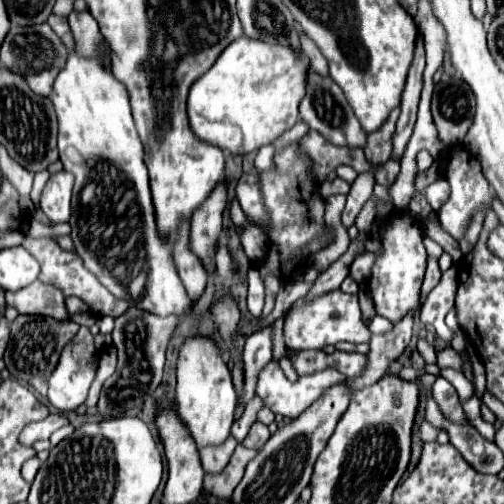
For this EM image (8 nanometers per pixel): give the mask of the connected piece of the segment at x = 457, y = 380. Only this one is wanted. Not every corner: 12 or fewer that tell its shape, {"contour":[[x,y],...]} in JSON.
{"contour":[[446,368],[440,374],[454,386],[461,402],[474,392],[462,372]]}

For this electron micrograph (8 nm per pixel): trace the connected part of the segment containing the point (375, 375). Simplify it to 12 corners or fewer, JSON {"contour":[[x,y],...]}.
{"contour":[[412,315],[388,335],[372,335],[370,367],[358,379],[346,379],[360,391],[386,375],[388,365],[408,347]]}

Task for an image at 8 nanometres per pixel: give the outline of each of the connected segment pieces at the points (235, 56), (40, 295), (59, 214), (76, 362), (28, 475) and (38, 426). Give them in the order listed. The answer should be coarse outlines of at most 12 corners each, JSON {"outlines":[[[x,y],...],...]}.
{"outlines":[[[240,37],[190,89],[190,127],[244,155],[300,121],[306,67]],[[40,281],[6,291],[22,315],[68,319],[62,291]],[[54,173],[40,197],[52,223],[70,219],[74,175]],[[88,327],[64,347],[48,381],[62,413],[86,401],[98,369]],[[32,457],[22,465],[22,477],[32,483],[40,461]],[[48,415],[30,423],[18,437],[22,445],[48,439],[68,425],[64,415]]]}

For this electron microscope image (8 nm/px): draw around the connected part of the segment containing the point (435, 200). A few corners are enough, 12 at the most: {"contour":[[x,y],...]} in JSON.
{"contour":[[446,179],[434,181],[426,191],[428,203],[434,211],[450,195]]}

